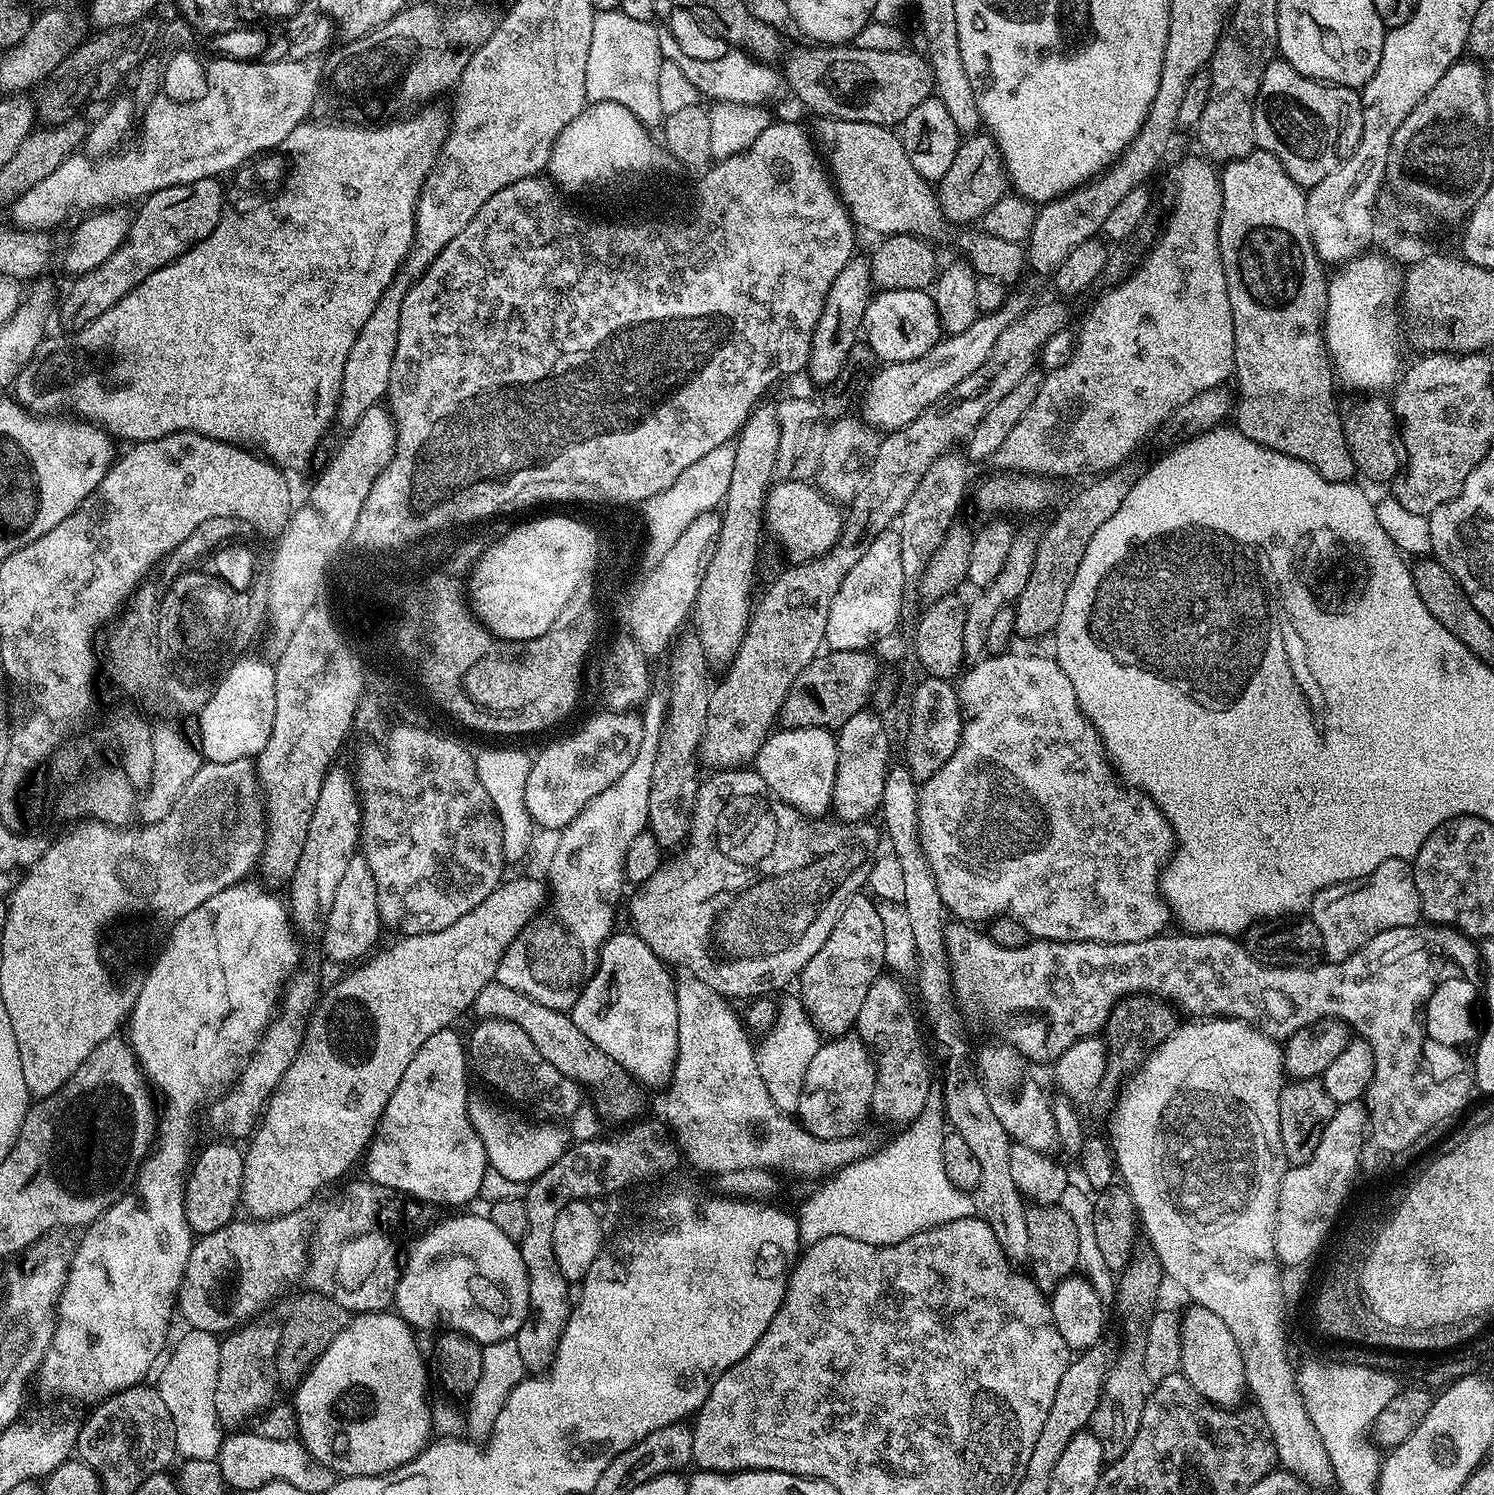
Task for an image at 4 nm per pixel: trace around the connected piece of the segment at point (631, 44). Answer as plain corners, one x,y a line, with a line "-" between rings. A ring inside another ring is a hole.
622,11
596,12
590,54
586,58
586,94
594,104
614,103
630,110
645,129
659,129
665,117
658,94
658,70
665,59
658,44
659,27
626,18

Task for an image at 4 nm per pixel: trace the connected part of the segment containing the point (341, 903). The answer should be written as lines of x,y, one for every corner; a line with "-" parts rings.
363,854
350,858
350,866
346,866
342,882
338,882
338,894
334,894
332,906
327,909
323,924
324,952
332,960
359,961
377,947
376,939
379,938
380,932
382,933
378,914
378,890
368,859

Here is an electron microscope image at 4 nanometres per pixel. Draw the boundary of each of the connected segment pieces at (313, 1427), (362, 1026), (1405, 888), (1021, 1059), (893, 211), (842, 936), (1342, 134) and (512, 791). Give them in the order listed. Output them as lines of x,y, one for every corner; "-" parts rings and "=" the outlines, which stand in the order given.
395,1311
362,1312
353,1315
349,1319
348,1325
332,1339
330,1346
326,1346
323,1354
304,1373
304,1377
300,1379
299,1384
295,1385
296,1431
300,1443
304,1445
305,1450
317,1463
344,1478
350,1476
381,1476
387,1472
392,1472
396,1468
401,1468
403,1464
413,1460
423,1448
428,1447
430,1437
433,1435
431,1432
434,1431
434,1416
428,1413
428,1376
430,1380
430,1372
429,1369
428,1372
424,1369
424,1364
426,1364
426,1360
418,1350
412,1325
407,1324
=
516,876
513,880
505,879
494,891
486,894
486,898
482,898
482,902
478,902
478,906
474,906
474,910
470,910
470,914
462,914
462,918
458,918
458,922
454,922
454,926
446,926
446,930
438,930
430,934
404,936
397,939
400,940
397,944
390,945
385,952
377,951
375,954
369,955
363,963
356,966
361,966
361,968
346,973
325,996
323,993
319,997
314,1011
307,1017
302,1046
298,1050
294,1062
290,1062
290,1066
284,1077
281,1078
276,1091
269,1096
268,1103
262,1112
264,1121
261,1122
260,1129
253,1134
252,1141
249,1142
248,1148
246,1147
244,1152
244,1195
242,1204
245,1209
248,1207
247,1215
249,1217
257,1220
269,1220
275,1216
285,1216
291,1212
299,1213
300,1208
306,1207
319,1194
320,1187
323,1184
330,1184
339,1176
344,1175
356,1159
357,1163
365,1155
368,1145
372,1143
372,1138
376,1134
376,1125
386,1110
386,1102
390,1102
394,1090
398,1090
398,1082
402,1082
402,1074
406,1074
406,1066
410,1066
410,1058
414,1058
414,1054
418,1054
422,1042
426,1042
426,1038
430,1038
430,1034
438,1034
438,1030
453,1027
457,1023
455,1020
464,1011
467,1013
471,1009
472,1003
476,1001
481,990
495,981
496,971
510,946
510,942
514,942
514,938
518,938
520,931
530,921
541,915
543,908
540,907
543,904
545,907
549,896
550,889
541,877
540,880
536,876
=
1387,860
1362,880
1326,886
1310,905
1310,918
1322,934
1323,955
1328,960
1345,960
1364,948
1370,938
1386,930
1413,927
1421,916
1418,890
1407,860
=
999,1043
988,1044
976,1054
976,1074
980,1077
990,1110
997,1115
998,1122
1015,1143
1049,1151
1058,1142
1051,1101
1032,1078
1027,1059
1012,1045
=
841,120
835,125
836,129
832,132
832,164
830,160
830,172
834,177
834,183
840,194
841,200
851,213
853,221
861,229
864,228
868,232
873,232
876,238
887,238
890,236
916,236
919,240
927,240
929,242
937,242
936,240
944,240
954,231
953,225
944,217
940,210
940,198
937,189
933,187
929,181
922,178
922,174
918,174
918,170
914,170
914,166
910,166
910,158
906,158
906,150
904,149
903,139
899,135
896,136
891,127
883,124
871,124
870,122
850,122
849,120
=
868,894
848,899
834,930
830,930
826,942
822,942
822,950
800,971
798,995
821,1037
841,1036
855,1025
866,990
870,990
874,978
881,975
885,967
882,921
876,906
877,901
=
1273,58
1266,66
1266,74
1262,74
1262,86
1258,86
1258,98
1254,102
1254,134
1256,148
1261,152
1274,154
1278,162
1294,178
1294,182
1307,190
1312,188
1322,178
1334,174
1338,166
1354,154
1358,142
1362,138
1361,93
1355,88
1343,88
1337,84
1325,84
1323,80
1312,80
1303,76
1290,62
1283,58
=
490,748
476,755
478,780
490,795
491,804
499,815
502,826
502,844
505,863
512,865
525,858
532,844
535,825
525,810
526,782
531,776
531,755
514,748

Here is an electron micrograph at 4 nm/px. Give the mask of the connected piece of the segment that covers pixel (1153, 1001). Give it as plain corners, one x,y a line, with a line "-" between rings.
1129,994
1117,1001
1110,1010
1106,1025
1109,1081
1119,1081
1139,1068
1144,1057
1177,1028
1175,1011
1177,1012
1177,1009
1167,999
1156,994

